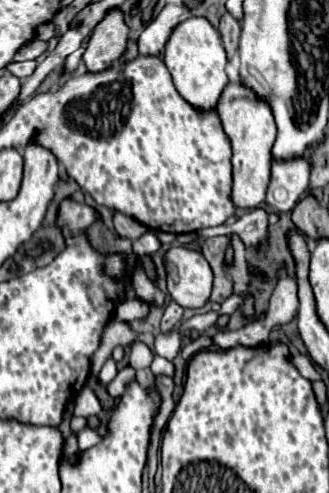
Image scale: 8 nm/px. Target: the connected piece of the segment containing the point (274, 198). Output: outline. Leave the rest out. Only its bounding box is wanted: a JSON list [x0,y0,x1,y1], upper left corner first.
[267,156,313,214]

